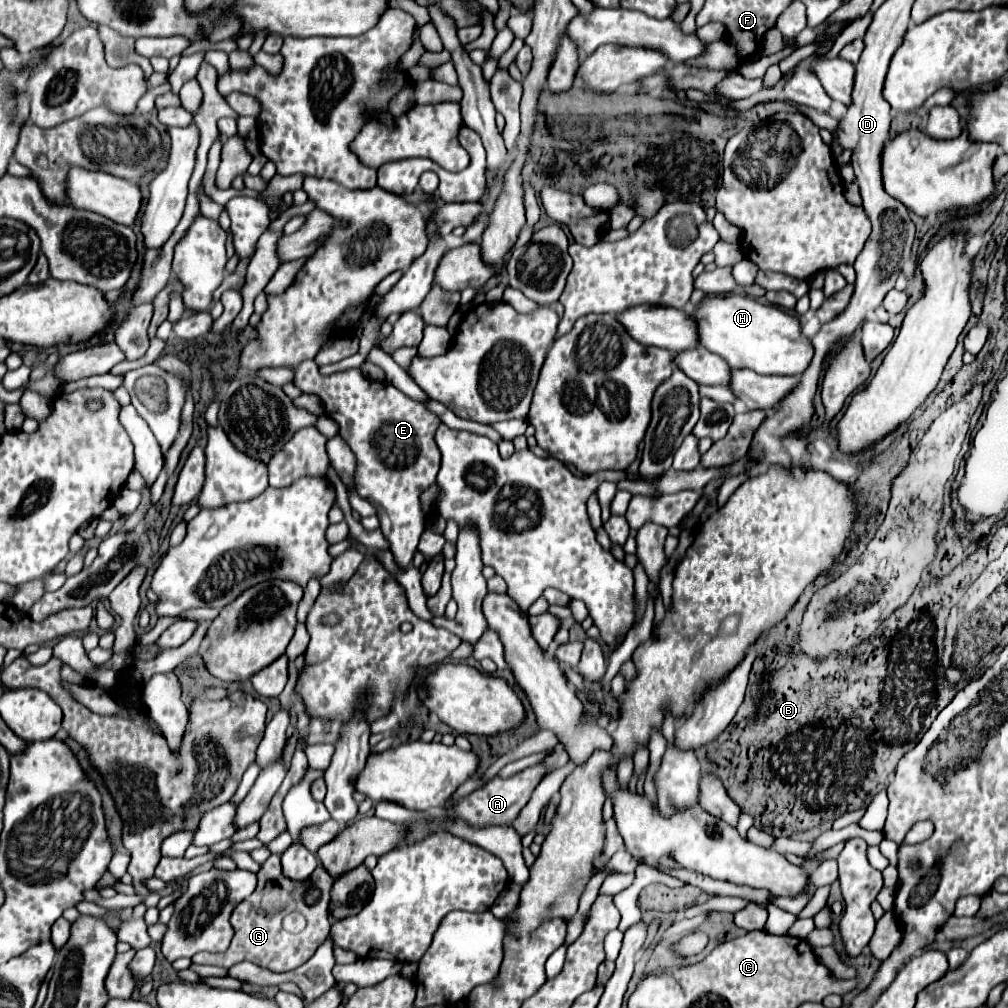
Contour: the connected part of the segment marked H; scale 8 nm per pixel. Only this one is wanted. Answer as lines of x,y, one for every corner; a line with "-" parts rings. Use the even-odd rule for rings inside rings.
749,295
707,297
693,313
701,345
721,355
733,369
753,369
763,375
801,375
811,365
815,351
811,339
801,333
795,313
761,303

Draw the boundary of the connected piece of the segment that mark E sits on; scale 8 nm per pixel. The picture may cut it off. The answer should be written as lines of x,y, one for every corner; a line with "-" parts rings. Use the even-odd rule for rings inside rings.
303,361
295,369
293,385
317,395
323,401
325,413
339,423
339,435
357,457
357,493
375,505
381,531
391,543
395,561
401,567
409,567
425,531
421,493
435,483
441,463
441,453
433,441
439,417
391,383
365,377
361,369
321,375
315,361

